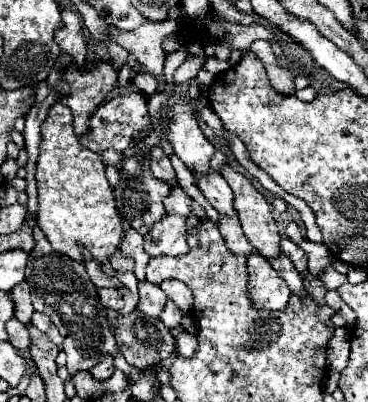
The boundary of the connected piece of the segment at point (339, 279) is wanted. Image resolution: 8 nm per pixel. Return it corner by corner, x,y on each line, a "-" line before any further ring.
328,265
328,267
320,273
320,281
324,283
326,289
338,289
340,285
344,285
344,283
348,281
348,277
342,275
342,273
338,273
332,265

